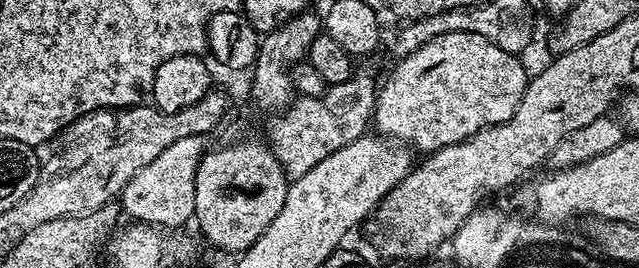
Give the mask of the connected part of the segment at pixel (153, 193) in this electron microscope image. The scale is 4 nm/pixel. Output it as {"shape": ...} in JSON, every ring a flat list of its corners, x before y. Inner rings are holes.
{"shape":[[204,135,185,136,177,144,169,144,157,160,145,164,129,184,125,184,121,195,121,210,128,219,139,224,160,228,183,228,195,216,195,177,197,167,205,153]]}

